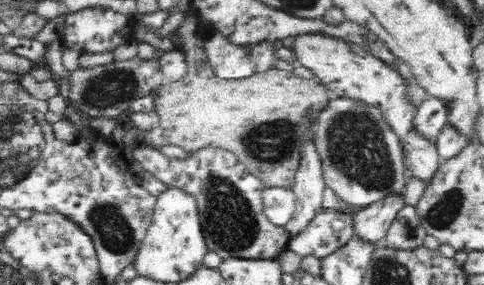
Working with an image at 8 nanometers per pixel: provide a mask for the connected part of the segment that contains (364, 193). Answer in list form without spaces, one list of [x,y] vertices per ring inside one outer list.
[[[337,97],[329,101],[316,118],[316,145],[323,168],[324,180],[327,188],[345,201],[348,207],[365,208],[388,196],[399,195],[404,198],[404,193],[412,189],[412,180],[403,158],[403,149],[393,129],[385,123],[381,110],[367,107],[359,101]]]

